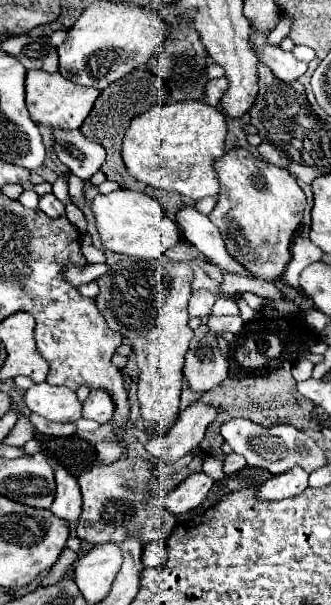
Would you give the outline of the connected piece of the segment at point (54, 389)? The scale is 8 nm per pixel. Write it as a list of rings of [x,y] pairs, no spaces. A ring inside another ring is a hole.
[[[47,382],[33,384],[25,392],[25,404],[31,412],[51,422],[77,422],[83,416],[81,402],[75,392]]]

